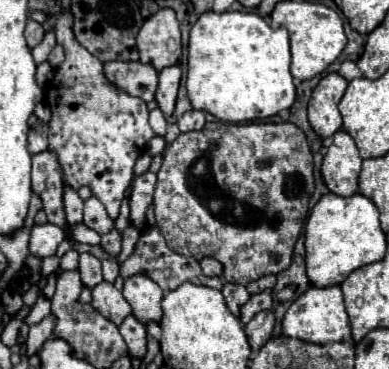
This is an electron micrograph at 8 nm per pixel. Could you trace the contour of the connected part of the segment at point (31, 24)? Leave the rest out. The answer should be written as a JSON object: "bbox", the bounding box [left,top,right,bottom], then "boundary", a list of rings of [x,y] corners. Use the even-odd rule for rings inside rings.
{"bbox":[25,21,45,49],"boundary":[[[27,21],[27,27],[25,27],[25,39],[27,39],[27,45],[33,49],[37,43],[41,43],[45,35],[45,29],[41,23],[35,23],[35,21]]]}

